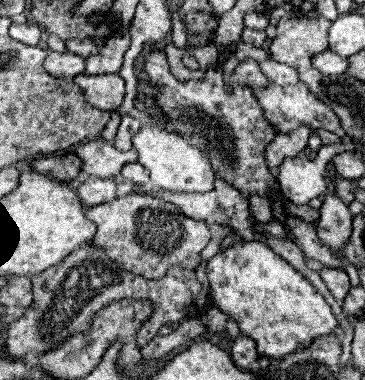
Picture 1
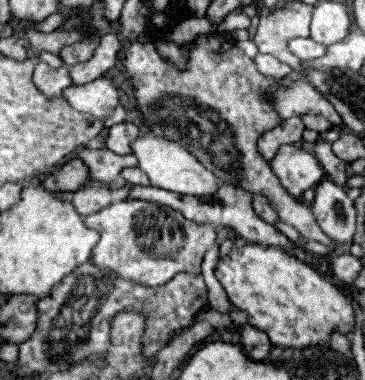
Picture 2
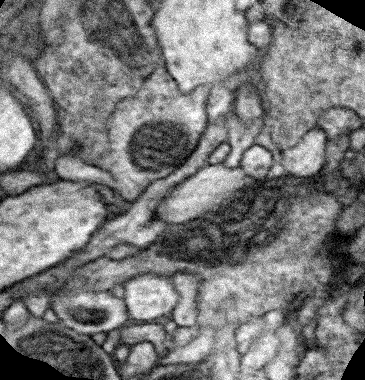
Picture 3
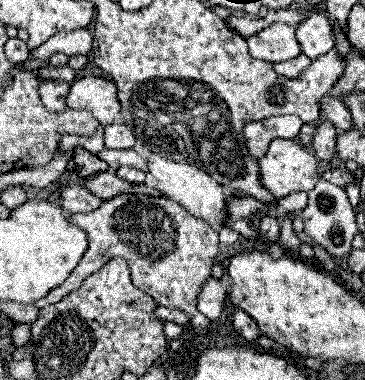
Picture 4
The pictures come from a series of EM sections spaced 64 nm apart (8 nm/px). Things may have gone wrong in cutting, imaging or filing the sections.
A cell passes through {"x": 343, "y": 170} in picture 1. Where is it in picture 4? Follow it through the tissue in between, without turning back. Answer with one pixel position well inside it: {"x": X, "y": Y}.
{"x": 352, "y": 146}

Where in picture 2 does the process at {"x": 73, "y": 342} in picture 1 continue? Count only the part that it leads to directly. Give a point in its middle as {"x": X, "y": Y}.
{"x": 87, "y": 379}

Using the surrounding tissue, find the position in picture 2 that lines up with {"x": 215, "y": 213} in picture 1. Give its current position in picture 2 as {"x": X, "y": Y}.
{"x": 217, "y": 210}

